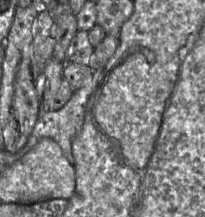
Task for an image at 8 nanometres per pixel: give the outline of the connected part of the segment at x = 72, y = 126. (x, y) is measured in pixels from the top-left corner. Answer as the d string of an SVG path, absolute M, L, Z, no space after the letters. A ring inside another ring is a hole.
M102 69L93 70L92 79L84 87L75 90L63 108L39 113L33 131L20 151L20 158L27 154L42 138L51 138L60 146L66 159L74 165L72 141L84 123L88 100L100 83Z

